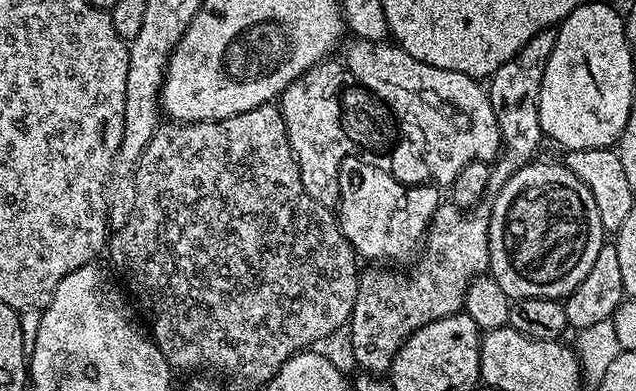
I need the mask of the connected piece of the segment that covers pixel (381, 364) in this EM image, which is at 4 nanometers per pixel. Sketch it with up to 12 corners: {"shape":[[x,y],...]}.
{"shape":[[442,203],[410,274],[366,267],[350,312],[359,370],[463,312],[490,267],[490,206]]}

